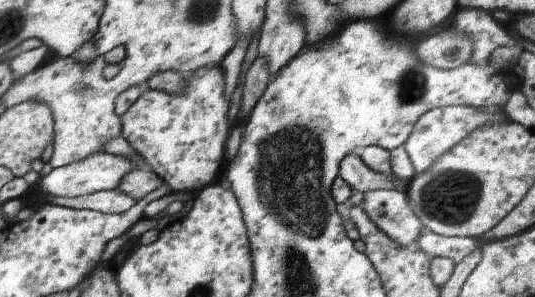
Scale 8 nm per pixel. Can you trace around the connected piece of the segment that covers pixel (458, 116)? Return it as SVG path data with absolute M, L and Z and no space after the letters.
M467 105L434 108L417 120L415 128L411 131L403 148L407 151L416 174L421 174L421 172L429 170L433 166L433 162L437 162L439 156L449 152L461 140L465 140L471 130L475 130L483 124L501 124L504 119L509 121L503 112L502 114L495 114L495 112L485 112L485 110L477 110L477 107Z

